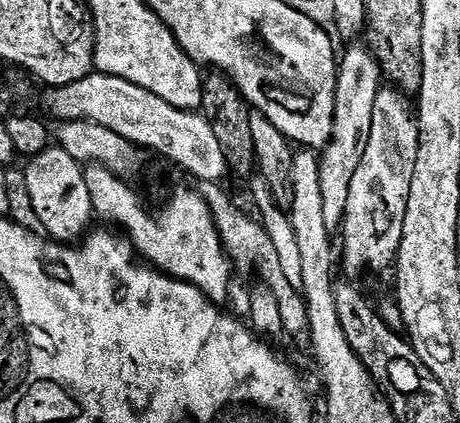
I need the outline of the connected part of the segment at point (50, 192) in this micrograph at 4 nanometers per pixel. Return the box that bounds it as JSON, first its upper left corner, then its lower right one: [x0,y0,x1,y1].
[25,145,94,245]

